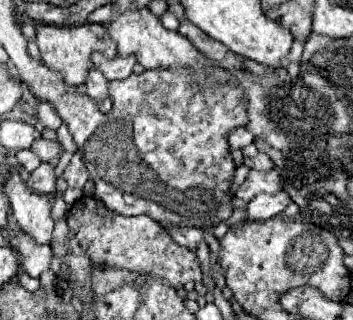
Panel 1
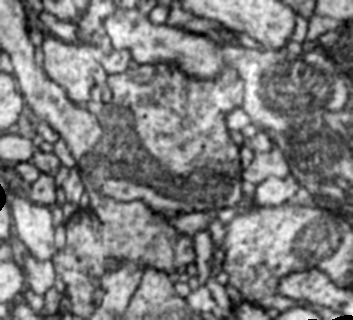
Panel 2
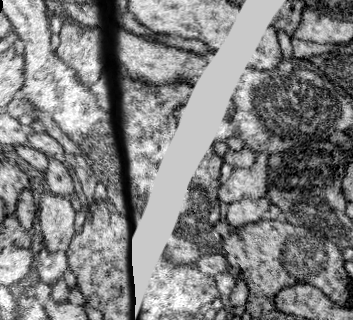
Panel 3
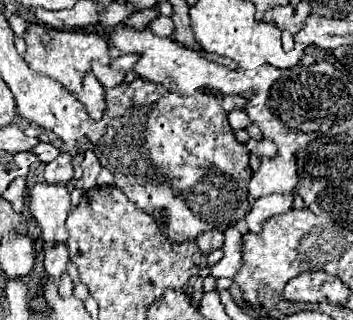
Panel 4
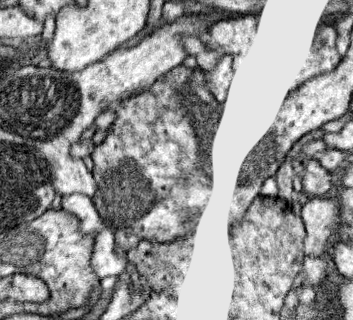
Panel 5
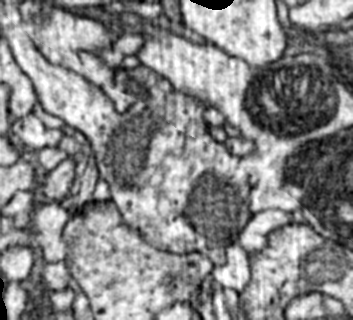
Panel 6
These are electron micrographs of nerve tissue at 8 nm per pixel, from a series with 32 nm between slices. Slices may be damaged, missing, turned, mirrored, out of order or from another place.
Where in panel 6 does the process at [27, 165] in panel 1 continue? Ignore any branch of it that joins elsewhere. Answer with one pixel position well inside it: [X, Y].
[49, 157]

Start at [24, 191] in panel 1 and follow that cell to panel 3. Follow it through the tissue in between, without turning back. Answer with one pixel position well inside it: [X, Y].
[57, 216]

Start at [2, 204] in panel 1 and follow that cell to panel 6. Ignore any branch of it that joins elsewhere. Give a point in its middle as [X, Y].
[21, 207]

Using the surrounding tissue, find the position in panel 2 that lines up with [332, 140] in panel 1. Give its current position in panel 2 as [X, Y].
[327, 116]

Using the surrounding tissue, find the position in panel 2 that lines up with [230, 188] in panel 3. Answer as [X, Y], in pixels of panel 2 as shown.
[256, 169]

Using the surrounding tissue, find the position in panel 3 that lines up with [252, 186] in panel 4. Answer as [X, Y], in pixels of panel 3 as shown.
[223, 192]

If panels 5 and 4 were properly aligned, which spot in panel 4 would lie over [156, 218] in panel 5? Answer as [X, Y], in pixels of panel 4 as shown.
[187, 221]

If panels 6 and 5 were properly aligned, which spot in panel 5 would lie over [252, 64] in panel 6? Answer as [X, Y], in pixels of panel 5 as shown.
[78, 70]

